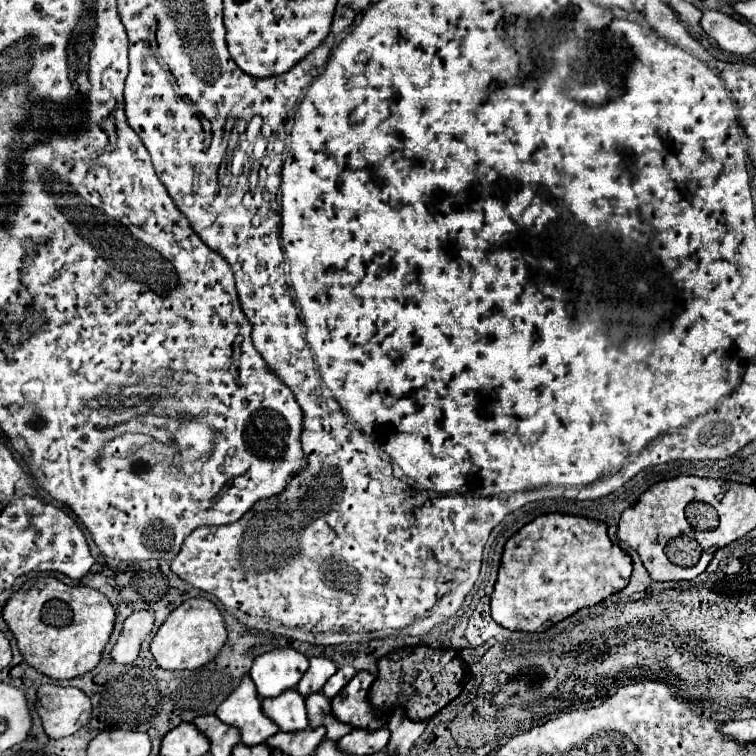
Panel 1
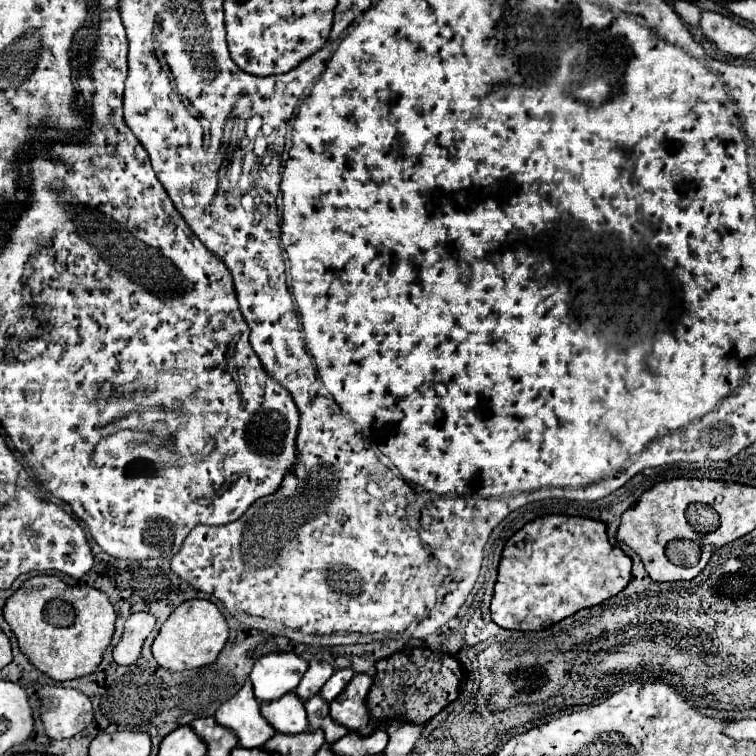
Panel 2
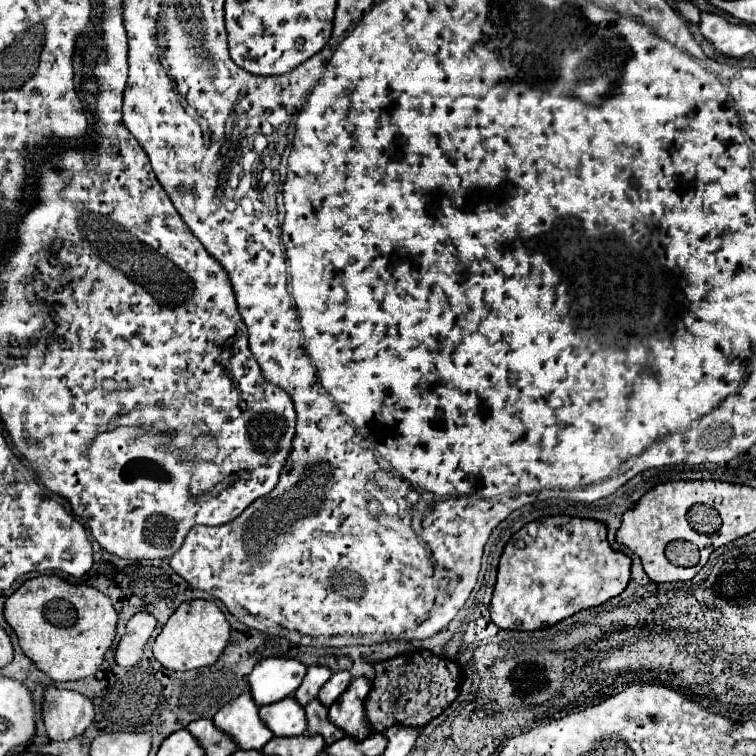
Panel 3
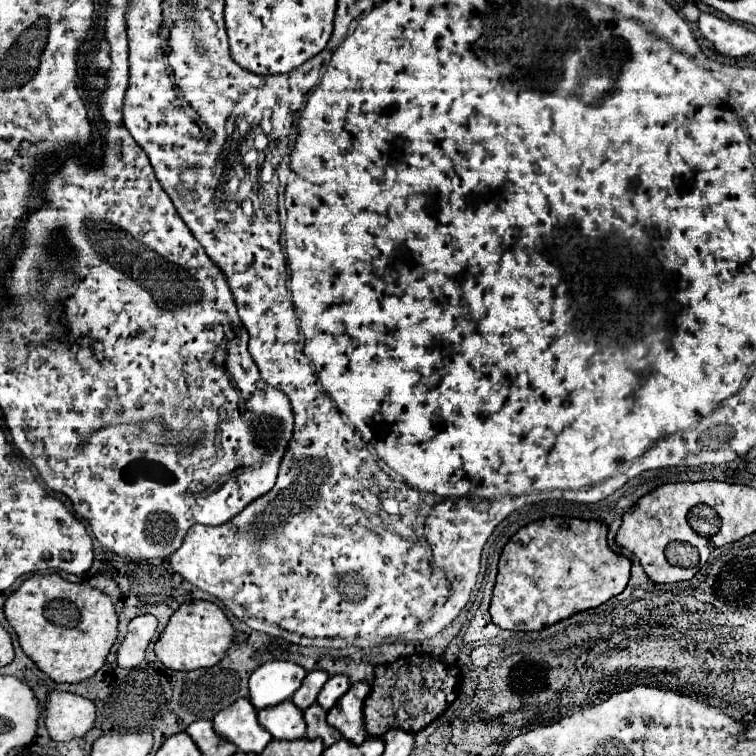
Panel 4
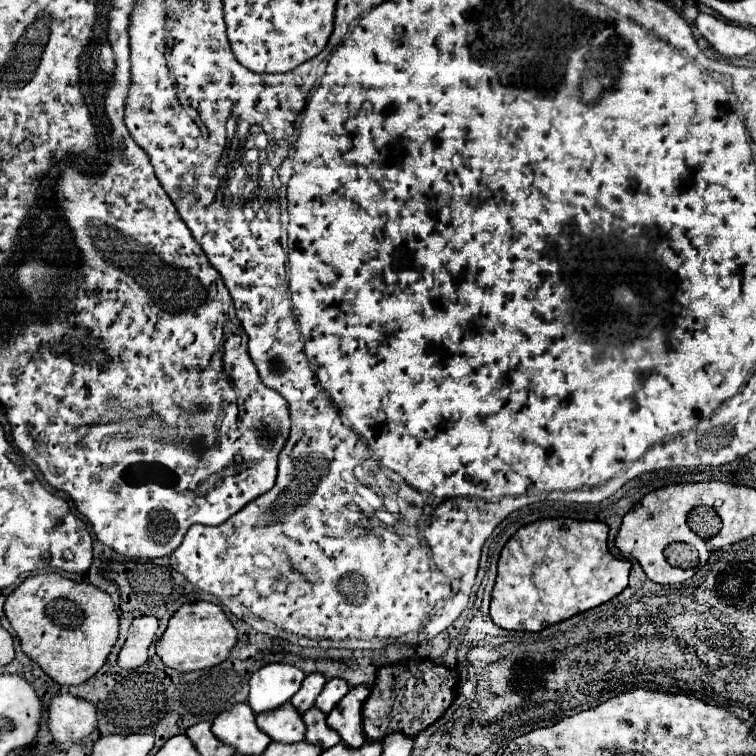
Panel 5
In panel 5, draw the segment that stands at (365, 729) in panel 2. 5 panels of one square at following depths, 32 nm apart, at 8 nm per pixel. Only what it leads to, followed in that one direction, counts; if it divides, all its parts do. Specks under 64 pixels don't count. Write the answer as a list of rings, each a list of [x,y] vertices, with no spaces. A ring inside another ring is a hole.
[[[350,688],[350,692],[328,714],[328,726],[340,734],[348,748],[360,748],[364,744],[362,704],[368,696],[368,688]]]

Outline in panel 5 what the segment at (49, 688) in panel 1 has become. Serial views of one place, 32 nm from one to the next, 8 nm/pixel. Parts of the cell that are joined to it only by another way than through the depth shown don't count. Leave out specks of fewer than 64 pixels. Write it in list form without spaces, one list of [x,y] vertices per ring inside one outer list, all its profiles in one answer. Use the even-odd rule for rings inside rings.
[[[58,694],[48,708],[48,726],[56,742],[78,742],[98,730],[96,706],[70,694]]]

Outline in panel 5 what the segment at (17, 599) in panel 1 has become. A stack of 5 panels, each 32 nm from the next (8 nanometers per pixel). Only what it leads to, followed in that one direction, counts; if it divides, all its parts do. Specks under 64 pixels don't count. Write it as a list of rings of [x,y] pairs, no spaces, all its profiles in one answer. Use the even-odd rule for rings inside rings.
[[[58,572],[28,576],[4,604],[4,612],[20,638],[22,650],[58,684],[82,684],[106,662],[118,640],[118,612],[108,592],[72,582]]]

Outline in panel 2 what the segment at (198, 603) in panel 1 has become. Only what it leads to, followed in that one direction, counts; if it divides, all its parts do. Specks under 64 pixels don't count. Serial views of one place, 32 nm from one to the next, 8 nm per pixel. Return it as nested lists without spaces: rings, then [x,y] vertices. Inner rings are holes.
[[[188,600],[180,604],[172,616],[162,624],[152,644],[152,654],[162,668],[168,670],[192,670],[212,664],[228,640],[228,622],[210,600]]]

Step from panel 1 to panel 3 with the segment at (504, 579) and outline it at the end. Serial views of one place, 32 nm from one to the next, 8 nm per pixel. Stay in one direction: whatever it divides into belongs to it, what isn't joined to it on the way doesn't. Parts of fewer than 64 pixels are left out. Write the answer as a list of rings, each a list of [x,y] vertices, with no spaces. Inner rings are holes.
[[[548,516],[520,528],[506,544],[494,596],[492,622],[508,630],[542,630],[580,610],[618,596],[630,580],[632,560],[610,548],[606,524],[572,516]]]

